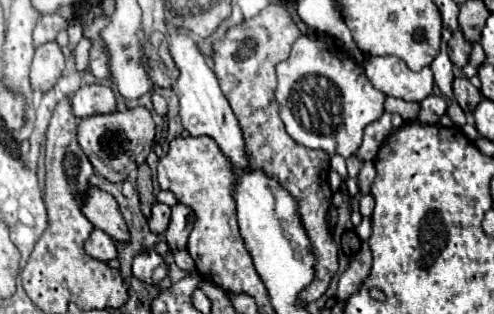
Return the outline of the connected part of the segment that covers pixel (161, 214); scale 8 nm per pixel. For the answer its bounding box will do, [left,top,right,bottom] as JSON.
[150,202,170,234]

